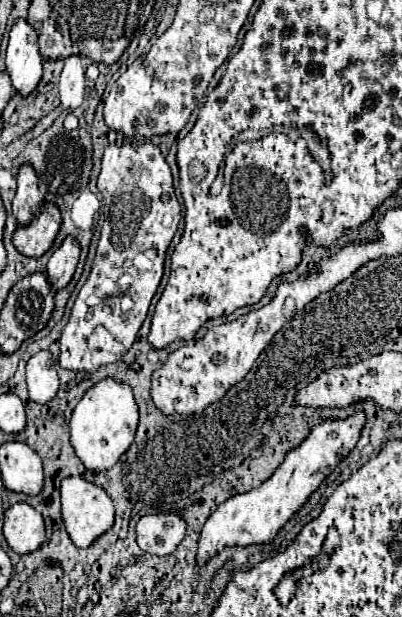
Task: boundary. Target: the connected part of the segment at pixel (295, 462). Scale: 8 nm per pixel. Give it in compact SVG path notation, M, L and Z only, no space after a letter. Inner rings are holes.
M356 412L346 420L326 420L312 428L310 436L292 452L286 454L282 466L266 480L260 488L246 494L228 498L218 510L206 520L196 552L196 564L204 566L212 556L216 556L226 546L250 546L250 544L270 544L282 526L308 502L310 494L326 480L326 476L346 458L346 454L356 446L360 430L364 426L364 412Z

